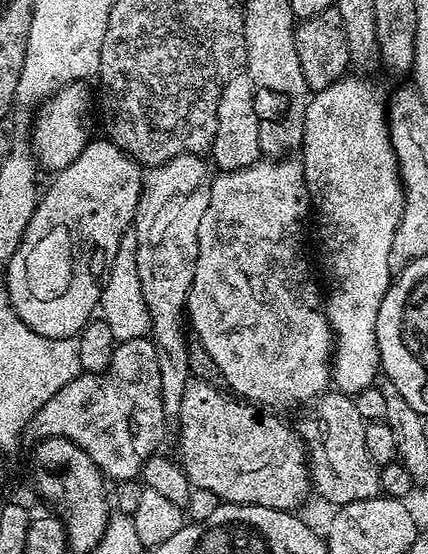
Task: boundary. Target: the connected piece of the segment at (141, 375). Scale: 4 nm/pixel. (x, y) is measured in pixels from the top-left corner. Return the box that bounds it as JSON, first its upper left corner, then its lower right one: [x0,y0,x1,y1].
[30,337,166,484]

